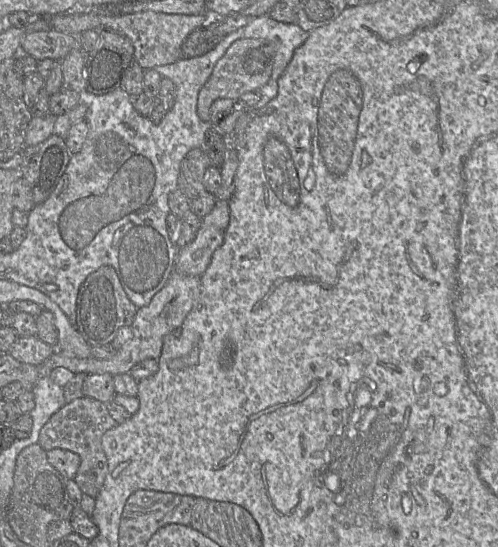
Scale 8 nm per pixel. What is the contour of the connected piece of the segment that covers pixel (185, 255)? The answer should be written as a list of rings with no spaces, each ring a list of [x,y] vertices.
[[[218,200],[213,210],[202,218],[195,239],[178,248],[174,271],[187,276],[201,277],[215,251],[223,244],[230,220],[230,200]]]

